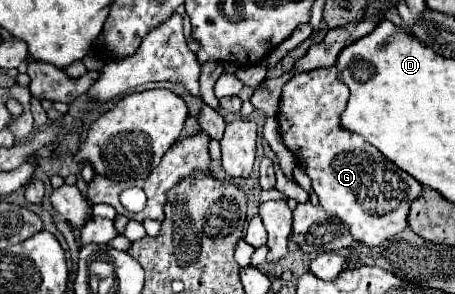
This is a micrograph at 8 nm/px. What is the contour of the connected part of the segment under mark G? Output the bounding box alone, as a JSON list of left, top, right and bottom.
[278,67,422,247]

